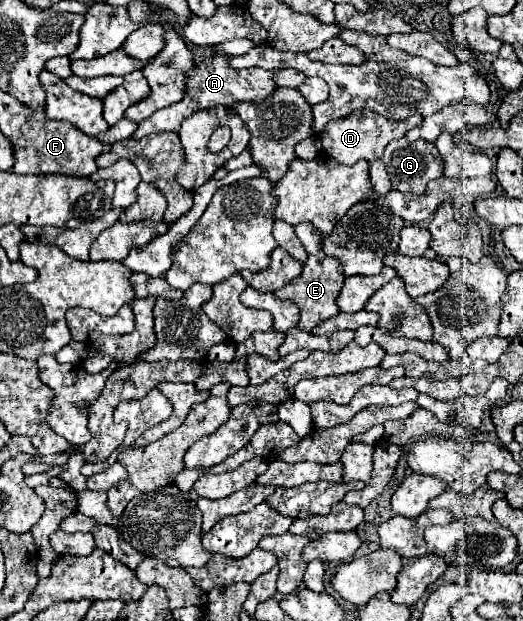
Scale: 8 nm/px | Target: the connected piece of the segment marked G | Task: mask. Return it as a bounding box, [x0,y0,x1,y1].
[382,138,444,194]

